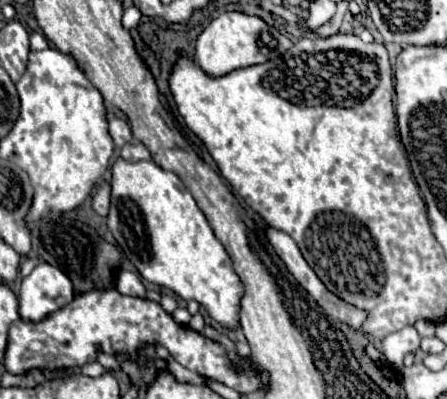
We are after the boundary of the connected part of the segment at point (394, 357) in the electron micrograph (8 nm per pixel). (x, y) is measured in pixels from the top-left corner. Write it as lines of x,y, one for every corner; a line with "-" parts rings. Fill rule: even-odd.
407,325
405,329
391,333
383,339
383,353
387,357
389,363
393,363
395,367
403,367
403,357
407,355
407,351
417,351
421,343
421,335
417,333
417,329
413,325

